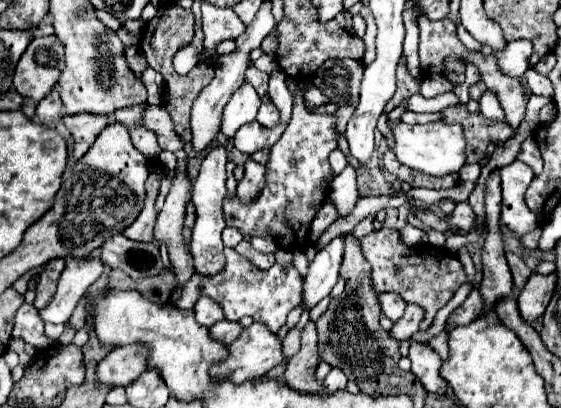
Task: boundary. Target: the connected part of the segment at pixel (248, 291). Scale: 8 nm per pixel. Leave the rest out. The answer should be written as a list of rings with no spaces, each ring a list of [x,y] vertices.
[[[225,248],[225,258],[227,264],[225,268],[211,276],[211,278],[203,278],[199,274],[193,274],[193,278],[189,280],[189,284],[185,288],[175,288],[171,294],[171,300],[179,306],[179,308],[193,308],[195,298],[199,296],[211,296],[213,300],[217,300],[223,306],[225,318],[227,320],[239,320],[243,316],[251,316],[255,322],[265,324],[271,332],[279,332],[281,326],[285,326],[287,314],[301,304],[301,274],[295,270],[295,266],[279,266],[275,264],[269,270],[259,270],[255,268],[245,256],[241,256],[239,252]]]

